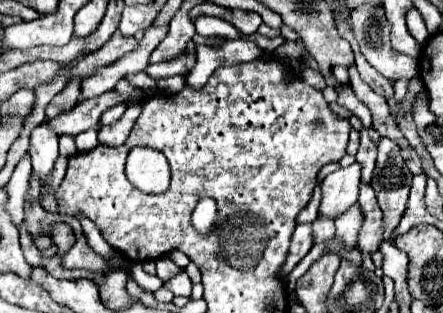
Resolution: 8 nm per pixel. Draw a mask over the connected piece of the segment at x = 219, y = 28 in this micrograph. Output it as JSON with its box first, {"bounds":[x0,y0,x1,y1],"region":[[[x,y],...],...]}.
{"bounds":[195,16,239,40],"region":[[[213,16],[197,18],[195,28],[197,28],[197,34],[201,34],[201,36],[219,36],[219,38],[227,38],[227,40],[239,38],[239,32],[229,28],[225,20],[219,20],[219,18],[213,18]]]}

